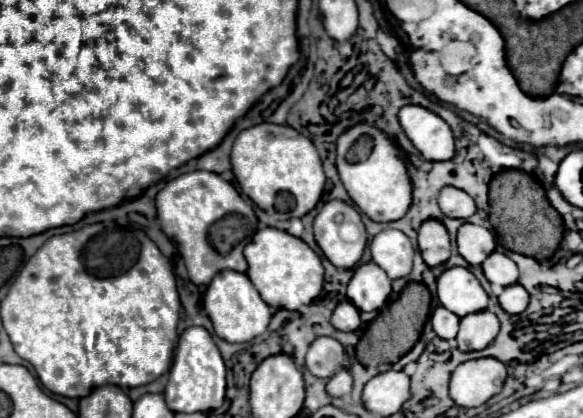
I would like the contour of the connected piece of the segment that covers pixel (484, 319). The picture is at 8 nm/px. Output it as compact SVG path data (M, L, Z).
M491 311L471 313L461 319L457 333L457 347L461 351L481 351L485 349L499 333L499 321Z

